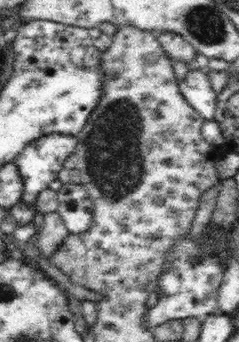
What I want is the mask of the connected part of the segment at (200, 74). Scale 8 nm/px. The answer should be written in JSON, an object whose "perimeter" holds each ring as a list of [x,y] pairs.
{"perimeter":[[[193,67],[184,79],[178,82],[179,91],[187,103],[206,121],[215,117],[217,93],[213,91],[206,70]]]}

